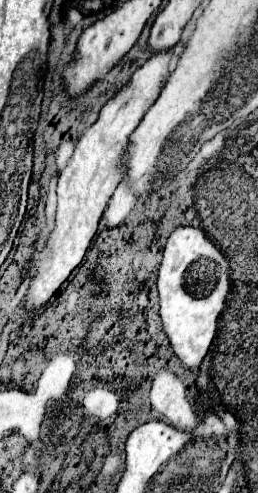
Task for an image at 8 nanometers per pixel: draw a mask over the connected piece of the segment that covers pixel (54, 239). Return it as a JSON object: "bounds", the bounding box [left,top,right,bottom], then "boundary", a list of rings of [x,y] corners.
{"bounds":[26,42,182,310],"boundary":[[[182,42],[168,50],[154,52],[140,68],[136,68],[130,80],[102,106],[98,120],[84,132],[78,140],[74,154],[70,156],[68,164],[62,168],[58,178],[58,212],[56,212],[56,226],[46,238],[46,246],[40,254],[36,254],[30,262],[30,288],[26,292],[26,310],[34,310],[44,306],[52,294],[62,286],[62,282],[70,276],[70,272],[82,262],[90,242],[98,230],[98,222],[102,212],[122,182],[122,164],[120,160],[126,158],[126,146],[130,134],[138,128],[138,122],[146,116],[146,110],[156,102],[166,78],[170,76],[170,64],[178,60],[182,52]]]}

